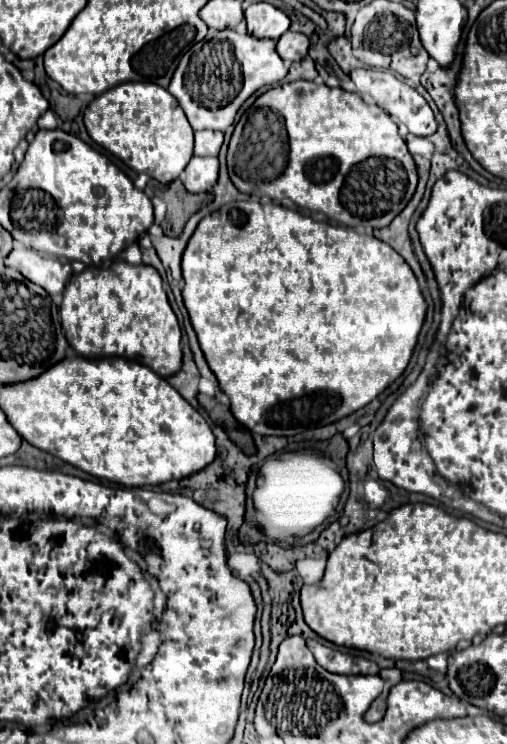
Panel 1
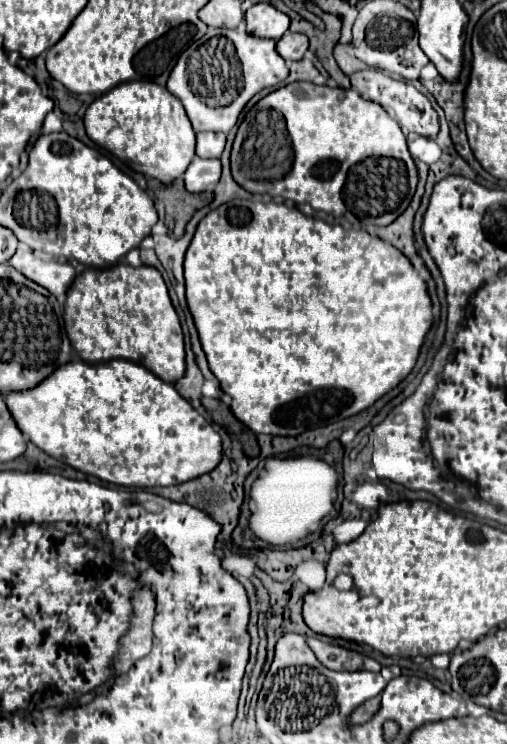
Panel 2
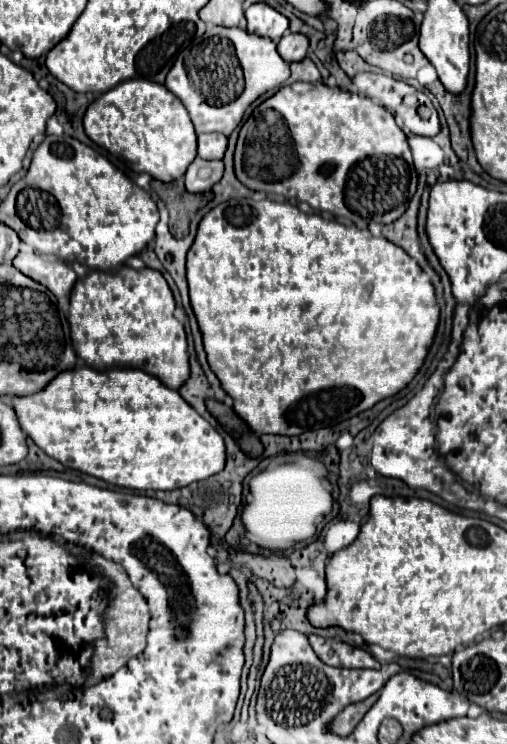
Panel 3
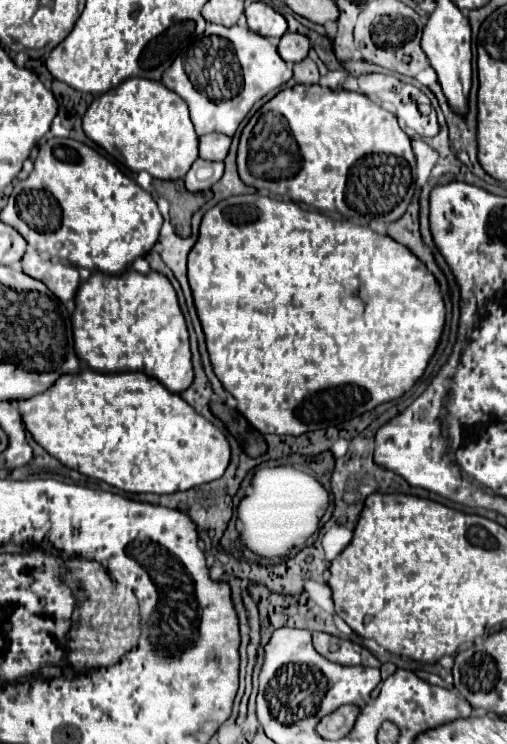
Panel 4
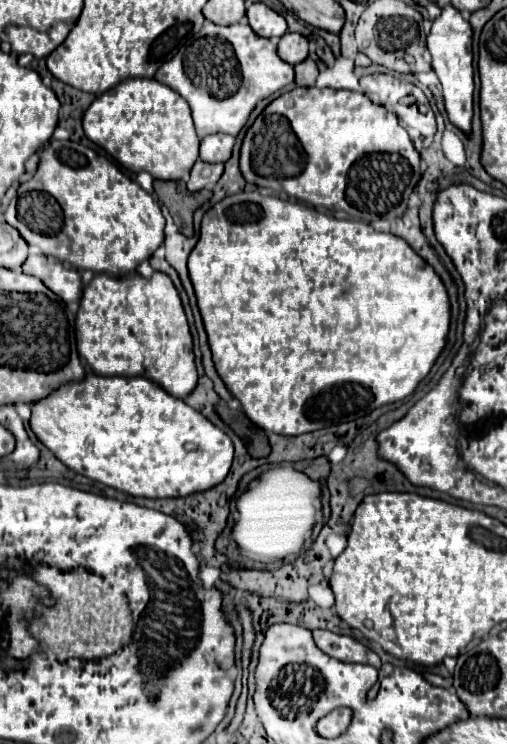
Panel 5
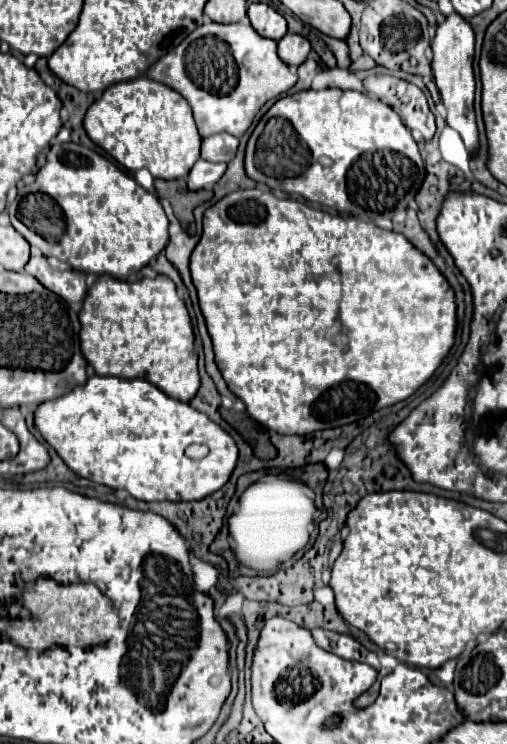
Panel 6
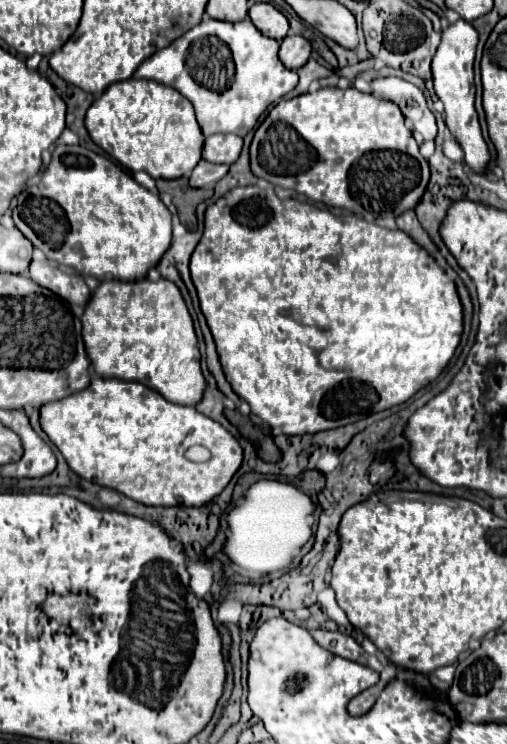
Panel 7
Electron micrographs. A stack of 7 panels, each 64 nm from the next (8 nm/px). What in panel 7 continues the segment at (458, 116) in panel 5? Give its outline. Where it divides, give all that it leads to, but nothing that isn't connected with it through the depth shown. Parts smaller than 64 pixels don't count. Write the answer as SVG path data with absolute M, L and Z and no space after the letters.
M458 20L456 24L448 26L446 30L442 30L440 48L434 54L432 74L434 74L434 90L444 104L444 122L446 122L448 130L452 132L452 136L456 138L456 142L460 144L460 148L464 150L466 168L470 172L482 176L482 174L486 174L486 168L490 164L490 150L482 138L478 114L474 108L476 86L474 86L472 64L474 64L476 46L478 46L478 32L474 30L474 26L470 22Z

